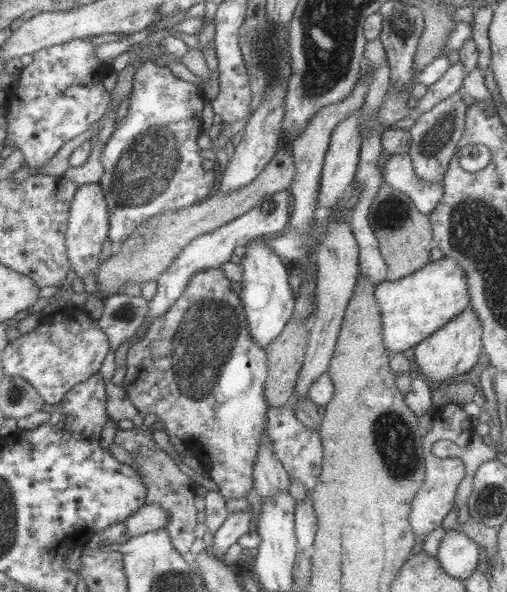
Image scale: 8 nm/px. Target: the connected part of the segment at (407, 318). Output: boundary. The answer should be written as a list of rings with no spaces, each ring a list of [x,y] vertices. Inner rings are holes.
[[[446,256],[440,260],[430,260],[429,264],[400,281],[384,281],[378,285],[377,297],[385,315],[386,346],[392,354],[404,353],[420,345],[472,305],[464,268],[456,258]]]

